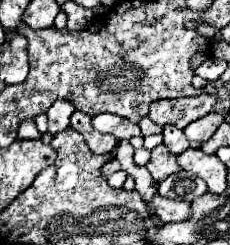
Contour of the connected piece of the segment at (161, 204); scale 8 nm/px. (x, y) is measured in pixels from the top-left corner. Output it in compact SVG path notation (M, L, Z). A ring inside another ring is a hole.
M160 195L154 197L154 207L158 211L158 217L164 223L172 221L186 221L192 217L192 209L188 201L174 201L174 199L164 199Z

